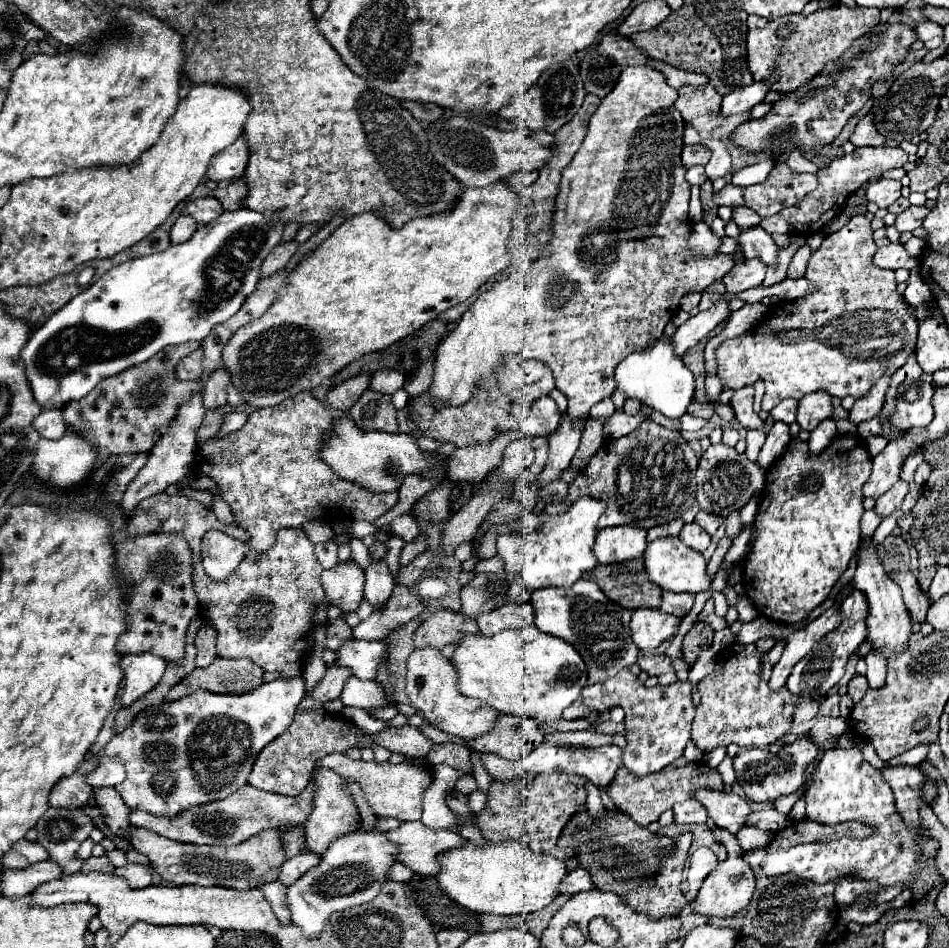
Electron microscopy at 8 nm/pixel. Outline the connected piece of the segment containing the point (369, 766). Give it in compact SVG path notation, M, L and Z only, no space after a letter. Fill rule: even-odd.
M330 754L318 760L318 768L330 768L344 780L356 782L368 806L372 808L374 816L378 818L398 818L406 820L420 820L422 814L422 794L432 784L432 770L428 766L412 766L412 764L390 764L390 762L364 762L364 760L350 760L346 754Z

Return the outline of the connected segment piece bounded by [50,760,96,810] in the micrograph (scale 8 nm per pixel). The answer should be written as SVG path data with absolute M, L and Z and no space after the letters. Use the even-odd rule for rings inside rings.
M86 760L80 766L80 770L74 772L74 776L70 776L66 780L60 780L54 786L54 792L50 792L50 804L54 808L70 808L70 810L84 808L88 804L90 796L92 796L92 788L86 782L86 774L94 768L96 768L96 762Z

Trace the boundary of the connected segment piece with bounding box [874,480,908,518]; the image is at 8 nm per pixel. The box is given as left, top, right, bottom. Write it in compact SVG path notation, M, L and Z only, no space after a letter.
M900 480L898 484L894 484L894 488L890 488L890 492L882 494L882 496L876 500L876 506L874 506L876 514L878 514L880 518L890 516L892 512L896 512L896 510L900 508L900 504L902 504L902 500L904 500L906 494L908 494L908 484L906 484L904 480Z

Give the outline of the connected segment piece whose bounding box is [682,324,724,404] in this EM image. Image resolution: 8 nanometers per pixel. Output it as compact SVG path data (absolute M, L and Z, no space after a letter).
M720 324L717 326L700 344L696 344L684 358L682 358L682 362L686 364L686 368L694 374L694 380L696 380L696 392L694 392L694 400L696 402L700 402L700 404L708 404L708 400L706 400L706 392L704 392L704 376L706 376L706 372L704 372L704 346L706 346L706 342L710 340L713 336L717 335L720 330L722 330L722 326L724 324Z

